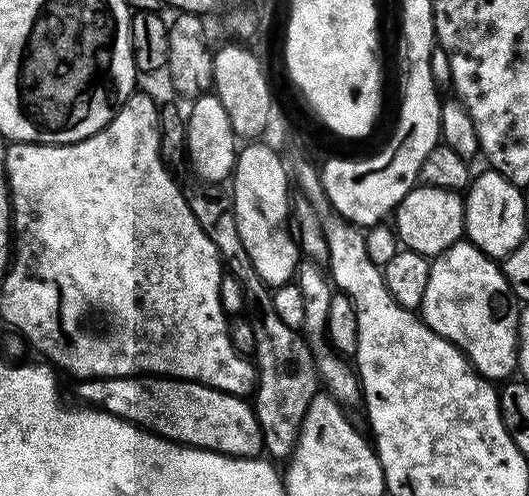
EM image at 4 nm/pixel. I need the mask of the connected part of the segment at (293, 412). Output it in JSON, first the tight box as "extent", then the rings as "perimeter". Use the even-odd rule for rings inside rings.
{"extent":[185,185,320,460],"perimeter":[[[198,185],[185,192],[186,204],[192,209],[200,229],[216,245],[222,266],[231,276],[241,283],[242,290],[251,304],[258,306],[258,349],[256,352],[256,370],[258,382],[252,395],[252,406],[258,424],[262,430],[262,446],[271,460],[289,460],[294,451],[296,441],[300,437],[300,429],[304,421],[304,413],[308,413],[308,405],[312,405],[312,397],[320,393],[320,380],[312,349],[308,345],[302,331],[287,325],[280,313],[276,313],[274,291],[256,273],[256,265],[252,265],[252,257],[248,257],[248,249],[244,249],[244,241],[240,241],[240,229],[236,229],[236,217],[233,210],[222,199],[213,195],[211,188]]]}

